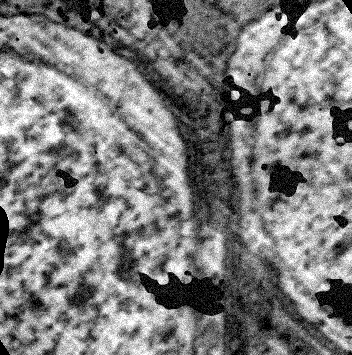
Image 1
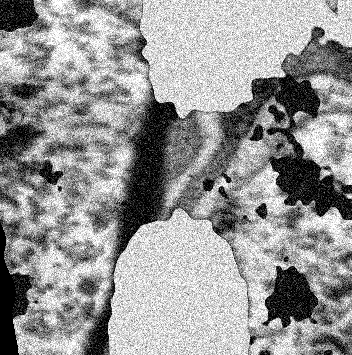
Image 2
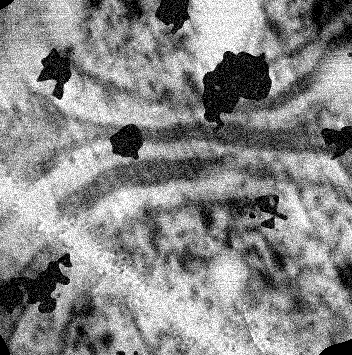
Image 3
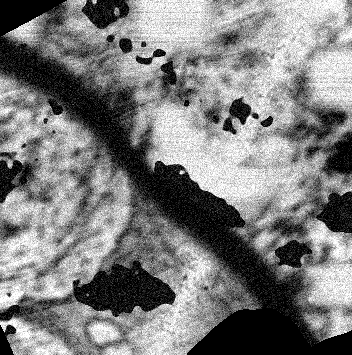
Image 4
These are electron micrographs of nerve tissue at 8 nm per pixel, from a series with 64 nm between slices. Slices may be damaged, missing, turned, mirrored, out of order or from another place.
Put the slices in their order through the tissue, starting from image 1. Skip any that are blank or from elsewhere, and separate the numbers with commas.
1, 4, 2, 3

